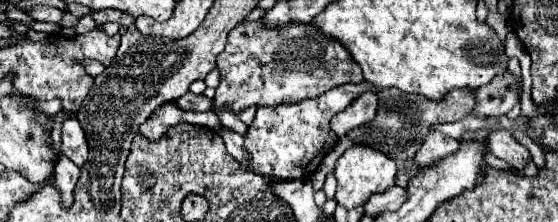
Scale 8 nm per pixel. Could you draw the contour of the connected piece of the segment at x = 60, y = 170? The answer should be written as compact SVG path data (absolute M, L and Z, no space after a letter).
M60 156L56 162L56 188L62 190L64 206L72 204L72 190L76 186L76 180L80 176L80 168L66 156Z

